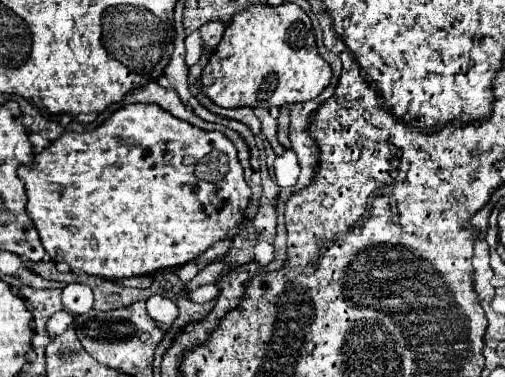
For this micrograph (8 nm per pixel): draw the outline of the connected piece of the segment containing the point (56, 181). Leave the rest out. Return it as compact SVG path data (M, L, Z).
M124 105L116 113L112 113L100 127L86 133L64 133L60 139L50 143L42 153L36 155L32 167L20 167L18 177L24 181L28 205L26 211L30 219L34 221L40 241L46 249L46 253L52 257L52 261L64 261L72 271L82 271L88 275L98 275L104 279L122 279L122 277L138 277L138 275L150 275L154 271L184 265L202 253L206 253L214 243L232 239L238 231L242 221L246 219L246 209L252 199L252 189L248 187L244 179L244 169L238 161L238 151L234 143L224 137L222 133L214 131L202 131L190 123L182 123L180 119L174 119L174 115L166 115L160 107L146 107L146 105Z

